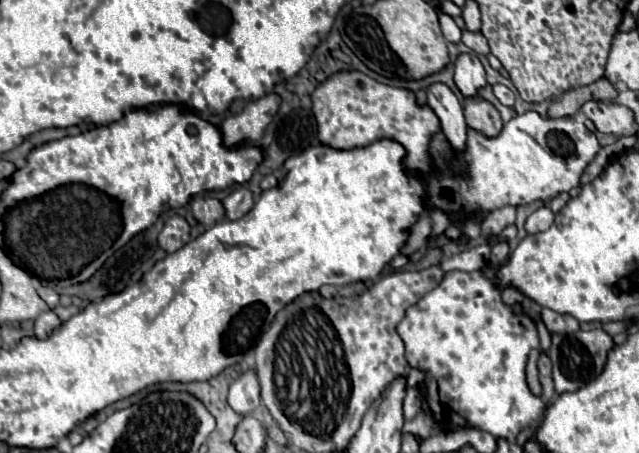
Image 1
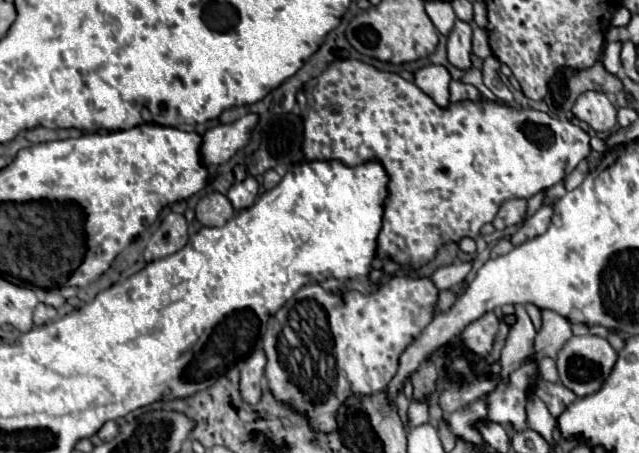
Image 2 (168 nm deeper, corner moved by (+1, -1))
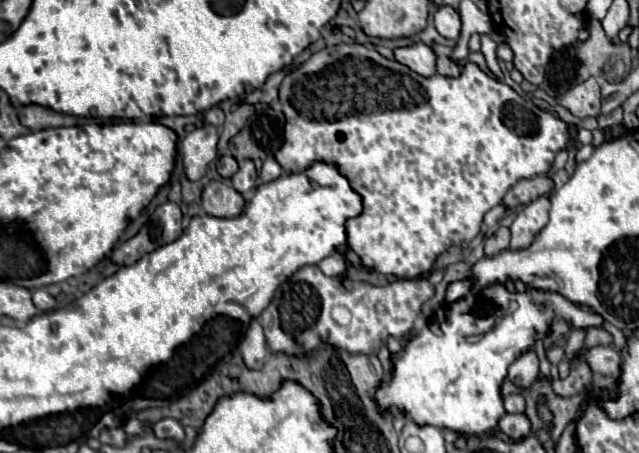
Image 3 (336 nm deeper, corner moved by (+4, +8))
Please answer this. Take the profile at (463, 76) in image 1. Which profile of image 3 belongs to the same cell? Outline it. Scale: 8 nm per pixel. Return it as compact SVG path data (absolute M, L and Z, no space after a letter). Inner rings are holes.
M442 5L436 13L434 13L434 25L438 29L438 33L446 39L458 39L460 37L460 29L462 29L462 21L456 9Z

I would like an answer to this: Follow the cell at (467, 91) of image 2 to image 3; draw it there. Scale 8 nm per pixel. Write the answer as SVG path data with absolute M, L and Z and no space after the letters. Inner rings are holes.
M434 45L434 51L438 55L438 75L442 77L458 77L460 75L460 67L450 61L450 47L444 47L444 45Z

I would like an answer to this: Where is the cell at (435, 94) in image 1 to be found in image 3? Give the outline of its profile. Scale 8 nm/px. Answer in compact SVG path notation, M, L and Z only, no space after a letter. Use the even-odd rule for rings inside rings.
M414 43L410 47L394 49L394 55L398 63L410 67L418 75L424 75L424 77L436 75L436 53L432 47L424 43Z

